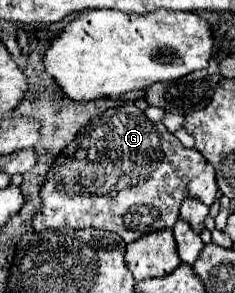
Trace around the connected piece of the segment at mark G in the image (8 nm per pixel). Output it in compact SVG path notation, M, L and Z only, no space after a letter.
M133 102L115 106L93 118L79 130L77 138L65 146L49 168L41 186L41 210L33 216L37 232L45 228L101 228L119 234L125 242L133 242L145 234L173 228L177 222L179 206L185 198L197 198L205 206L215 202L217 180L215 170L205 162L203 154L185 148L163 122L151 122Z

